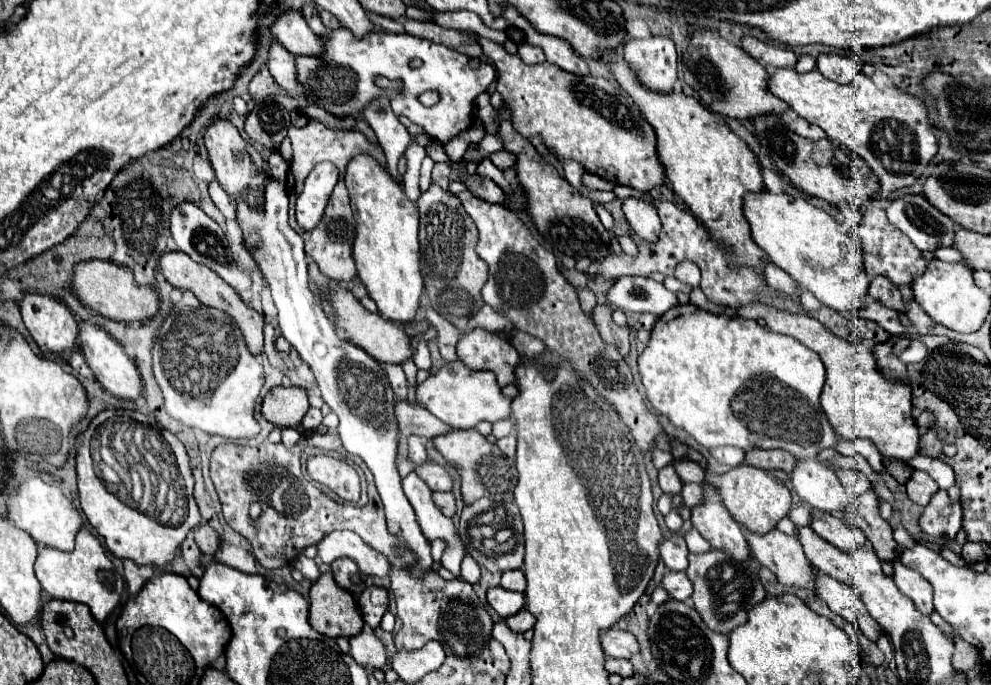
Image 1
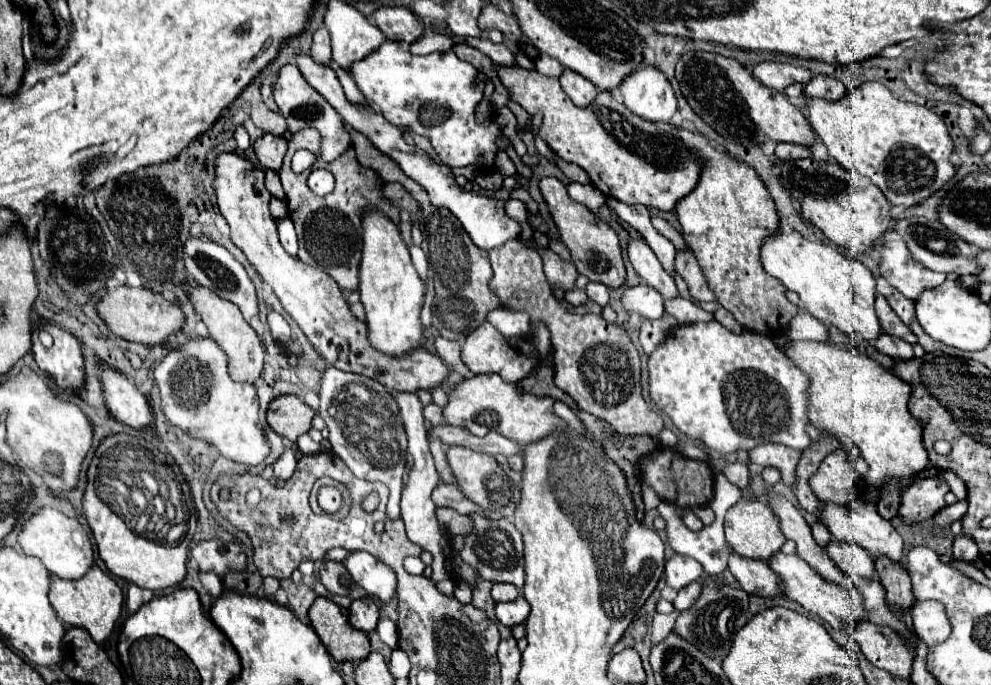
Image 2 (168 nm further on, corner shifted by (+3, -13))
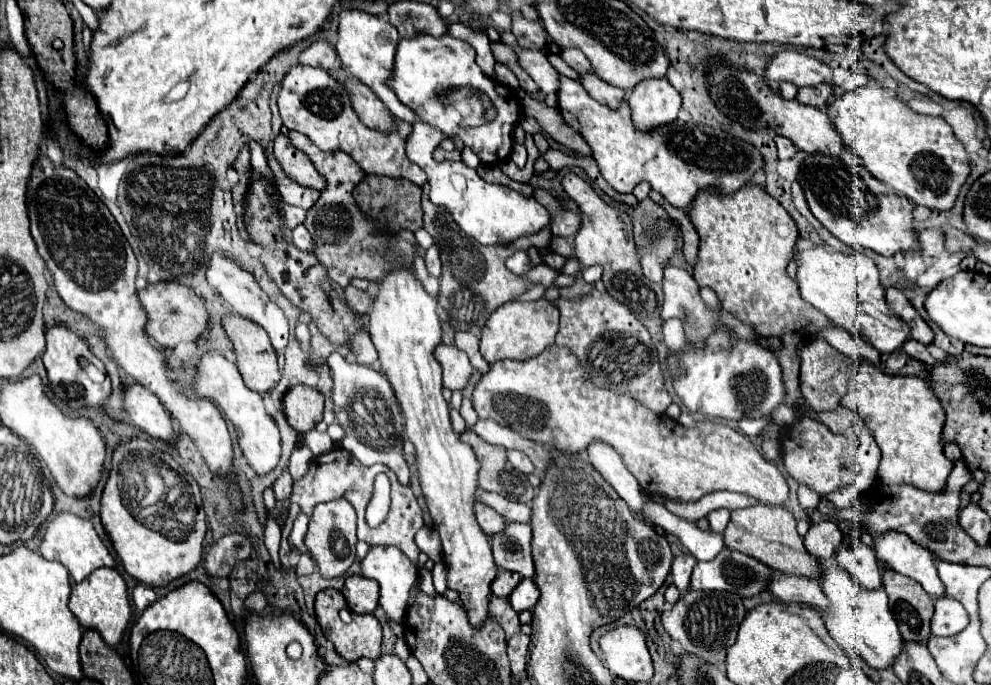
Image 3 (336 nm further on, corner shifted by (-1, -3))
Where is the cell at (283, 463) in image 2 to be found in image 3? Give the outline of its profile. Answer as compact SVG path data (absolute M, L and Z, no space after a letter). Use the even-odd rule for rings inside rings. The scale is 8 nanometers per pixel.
M289 468L283 470L283 474L275 480L273 484L273 492L275 492L275 498L277 500L285 500L289 494L291 494L291 474L289 474Z

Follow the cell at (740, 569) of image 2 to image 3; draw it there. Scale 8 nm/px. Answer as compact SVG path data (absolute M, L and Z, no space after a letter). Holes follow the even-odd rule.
M773 572L769 580L769 592L785 602L797 602L807 606L819 606L823 610L829 608L827 598L823 598L823 590L819 588L819 582L807 576L795 576L785 572Z

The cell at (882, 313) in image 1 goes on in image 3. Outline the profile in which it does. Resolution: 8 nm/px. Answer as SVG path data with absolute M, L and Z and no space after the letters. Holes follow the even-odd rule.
M905 340L903 352L907 352L911 358L917 358L917 360L925 362L927 366L933 366L933 364L937 362L937 360L927 352L927 348L925 348L921 342L917 342L917 340Z

